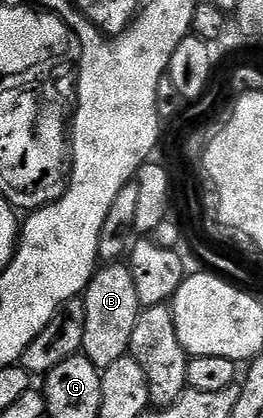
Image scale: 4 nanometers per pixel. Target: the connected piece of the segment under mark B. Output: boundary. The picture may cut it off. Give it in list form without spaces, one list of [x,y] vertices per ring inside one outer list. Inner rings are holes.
[[[102,265],[89,281],[83,297],[87,308],[87,324],[83,328],[81,349],[91,364],[99,368],[115,364],[115,360],[129,354],[131,332],[135,332],[135,320],[143,309],[128,265]]]

